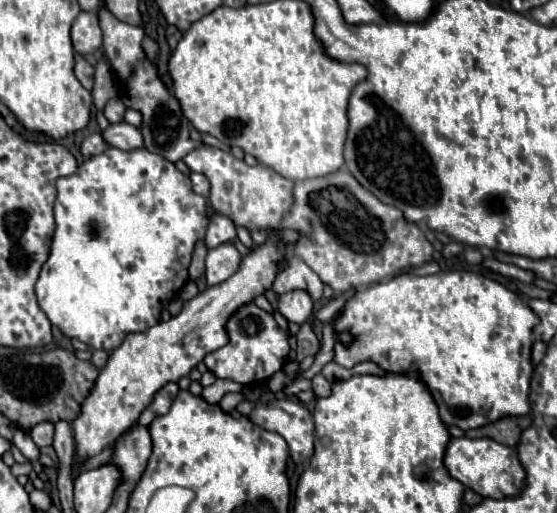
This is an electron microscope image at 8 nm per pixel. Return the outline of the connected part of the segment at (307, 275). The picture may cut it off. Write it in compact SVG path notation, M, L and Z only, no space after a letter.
M285 256L287 266L281 268L273 280L273 290L277 294L285 294L291 290L307 290L313 300L323 296L323 282L321 278L297 256Z

